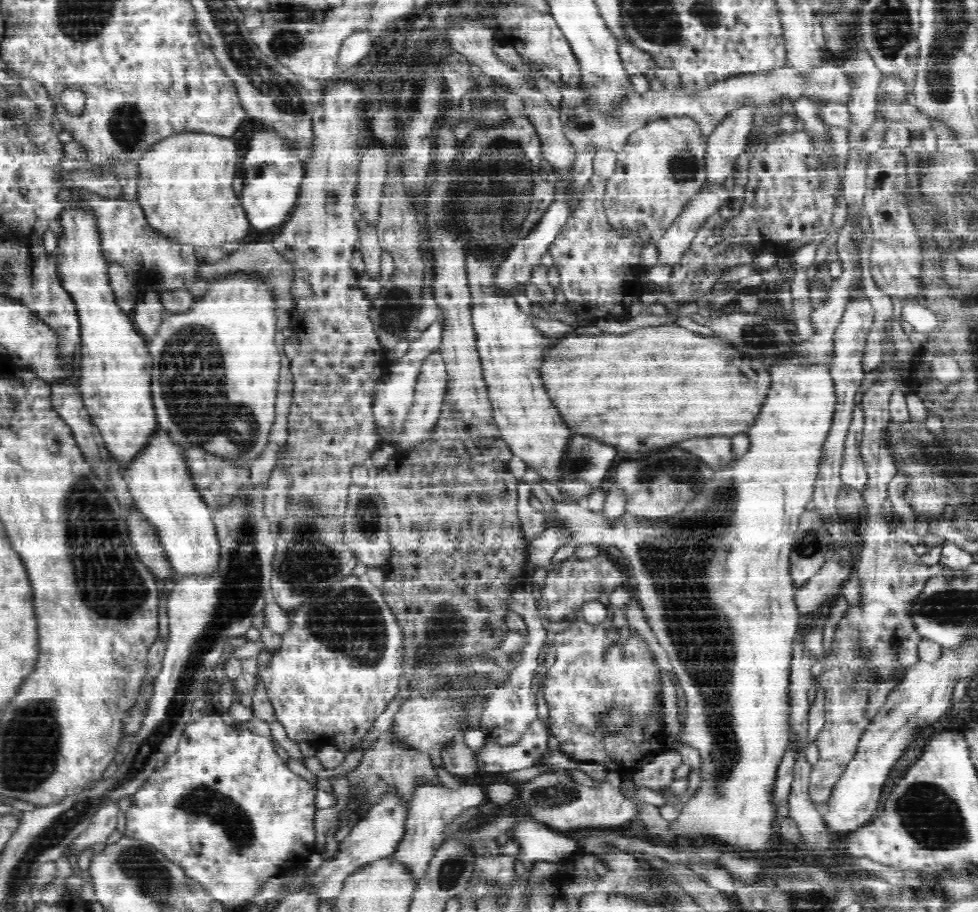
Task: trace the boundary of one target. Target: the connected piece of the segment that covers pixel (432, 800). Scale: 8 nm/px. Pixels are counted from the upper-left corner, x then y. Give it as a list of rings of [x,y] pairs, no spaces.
[[[461,779],[461,783],[462,787],[459,789],[421,785],[409,804],[407,817],[404,820],[404,834],[400,844],[396,846],[396,850],[392,854],[392,859],[408,871],[410,879],[414,881],[414,892],[419,887],[419,880],[426,876],[436,851],[444,843],[442,828],[452,818],[456,818],[456,814],[460,814],[464,808],[482,804],[487,798],[486,791],[482,790],[479,785],[469,784],[466,779]]]

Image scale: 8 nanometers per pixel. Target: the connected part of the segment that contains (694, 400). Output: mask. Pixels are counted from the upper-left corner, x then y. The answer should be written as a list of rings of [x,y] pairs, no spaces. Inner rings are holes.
[[[673,324],[636,328],[626,334],[564,334],[542,354],[540,378],[572,432],[622,452],[648,452],[698,436],[738,434],[756,420],[770,382],[764,364],[752,362],[722,340],[710,340]]]

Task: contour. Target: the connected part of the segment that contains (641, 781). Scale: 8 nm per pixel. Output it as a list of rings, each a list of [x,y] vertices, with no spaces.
[[[673,748],[660,753],[650,764],[632,775],[636,784],[656,790],[664,796],[665,805],[677,807],[682,804],[682,795],[673,794],[670,784],[678,778],[678,770],[684,766],[679,749]]]

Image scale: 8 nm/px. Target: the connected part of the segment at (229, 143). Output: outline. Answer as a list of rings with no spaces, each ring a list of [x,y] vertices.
[[[196,132],[174,135],[166,138],[164,141],[157,142],[152,148],[149,148],[138,161],[139,176],[137,178],[136,200],[144,213],[144,217],[146,217],[146,221],[148,221],[148,225],[160,235],[168,238],[168,240],[174,241],[182,246],[193,245],[196,248],[209,248],[210,246],[221,247],[221,245],[225,243],[243,243],[236,242],[236,240],[242,240],[242,238],[248,236],[250,230],[253,229],[250,222],[248,222],[247,212],[240,206],[240,202],[238,202],[238,198],[236,198],[234,190],[232,190],[232,180],[234,180],[234,174],[236,174],[238,161],[238,146],[236,146],[234,140],[230,140],[230,137],[220,137],[214,134]]]

